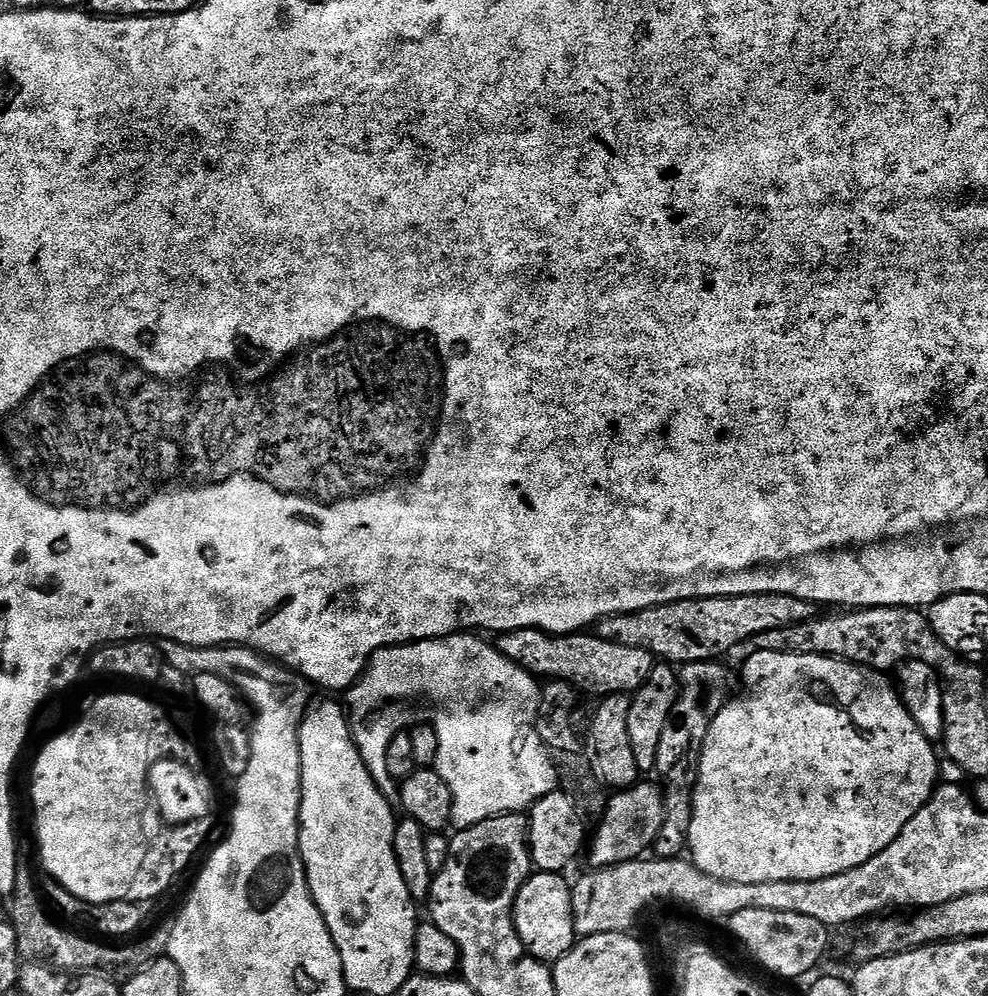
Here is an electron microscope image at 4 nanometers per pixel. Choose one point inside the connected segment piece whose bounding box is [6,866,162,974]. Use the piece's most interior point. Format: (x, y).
(38, 937)

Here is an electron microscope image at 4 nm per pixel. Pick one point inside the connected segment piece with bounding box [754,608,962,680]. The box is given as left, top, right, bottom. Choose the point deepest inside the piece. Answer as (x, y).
(878, 638)

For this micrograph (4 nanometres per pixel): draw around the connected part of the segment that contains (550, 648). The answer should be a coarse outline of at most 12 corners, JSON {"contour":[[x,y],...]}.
{"contour":[[501,632],[494,647],[533,677],[597,697],[632,694],[654,657],[595,634]]}

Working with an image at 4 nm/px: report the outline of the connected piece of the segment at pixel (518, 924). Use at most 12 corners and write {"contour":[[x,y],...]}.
{"contour":[[537,871],[516,889],[512,927],[525,953],[555,962],[572,947],[563,875]]}

